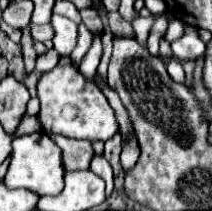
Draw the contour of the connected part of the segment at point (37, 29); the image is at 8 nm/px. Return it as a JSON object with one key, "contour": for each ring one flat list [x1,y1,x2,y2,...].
{"contour":[[30,24,30,34,32,34,32,38,34,38,34,34,36,34,36,36,40,36,42,40,38,40,38,42,44,42,44,40,52,40,54,30,52,30,52,26,50,26,50,24,44,24,44,26]]}

